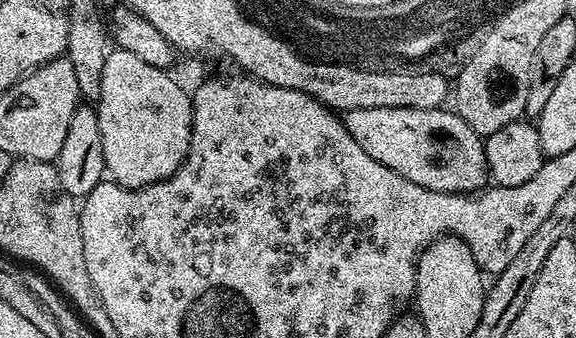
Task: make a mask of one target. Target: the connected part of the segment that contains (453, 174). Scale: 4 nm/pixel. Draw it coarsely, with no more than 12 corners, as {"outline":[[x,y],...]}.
{"outline":[[447,108],[343,114],[354,143],[435,193],[489,180],[484,137]]}

